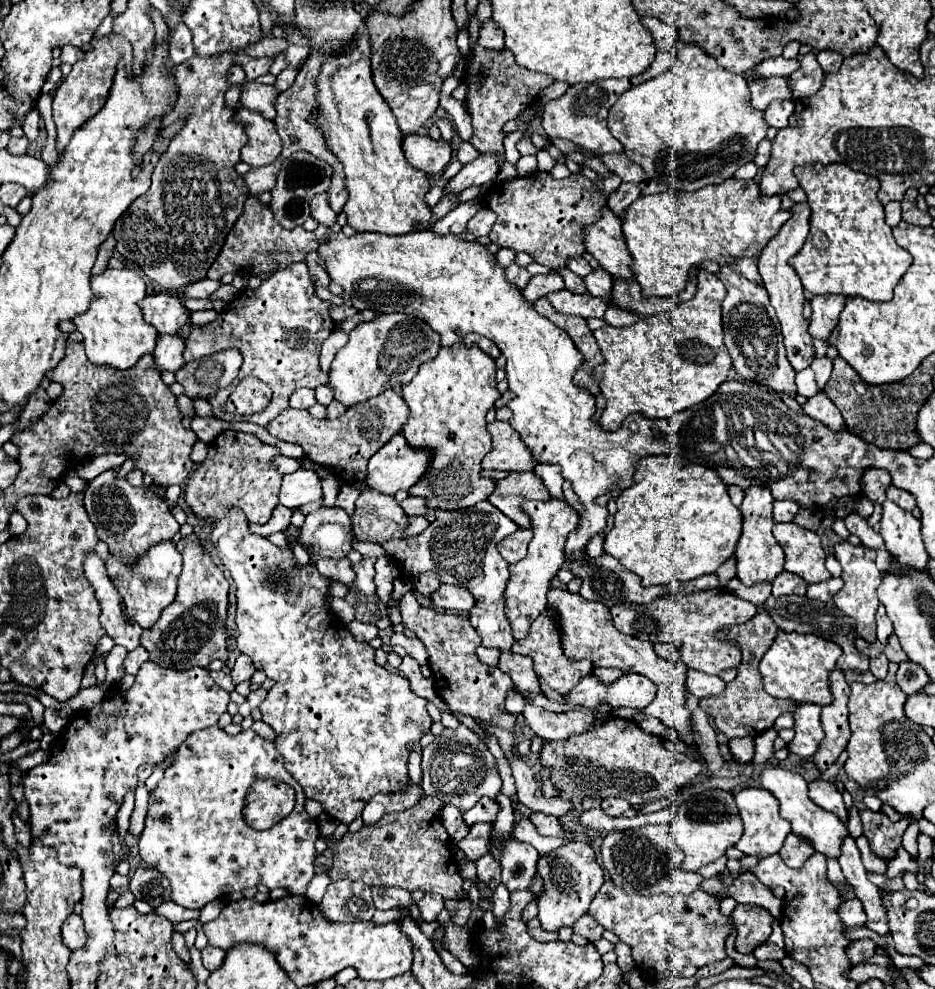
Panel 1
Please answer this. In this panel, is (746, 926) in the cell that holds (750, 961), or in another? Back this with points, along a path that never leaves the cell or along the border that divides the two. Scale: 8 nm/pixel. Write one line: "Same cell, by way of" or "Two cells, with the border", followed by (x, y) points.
Two cells, with the border (736, 929), (737, 938), (735, 938), (735, 950), (737, 950), (737, 952), (740, 952), (741, 954), (752, 954)

